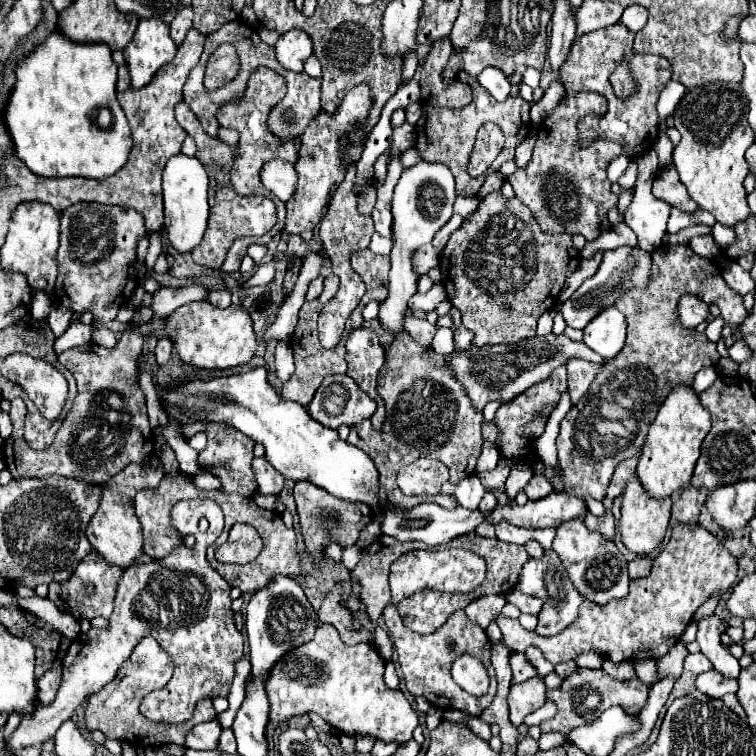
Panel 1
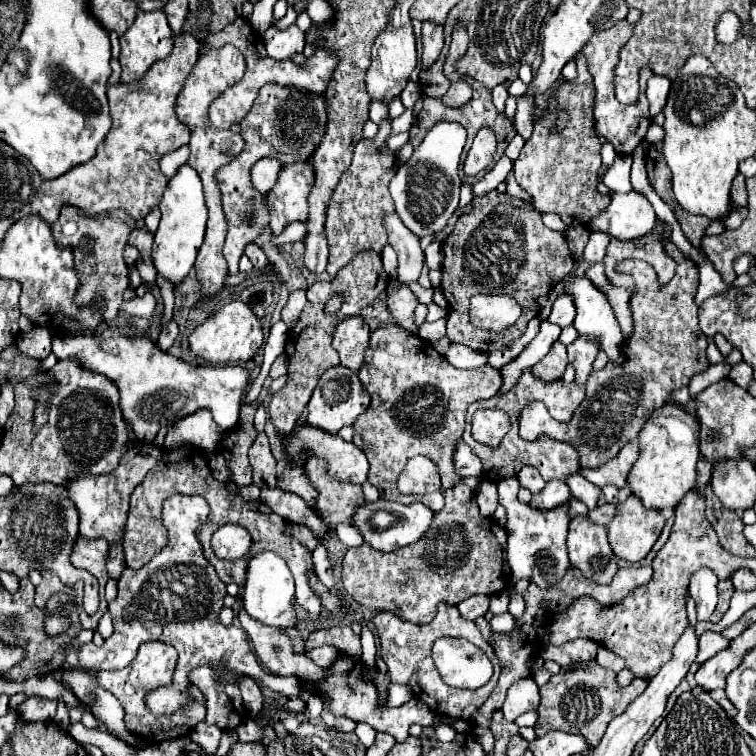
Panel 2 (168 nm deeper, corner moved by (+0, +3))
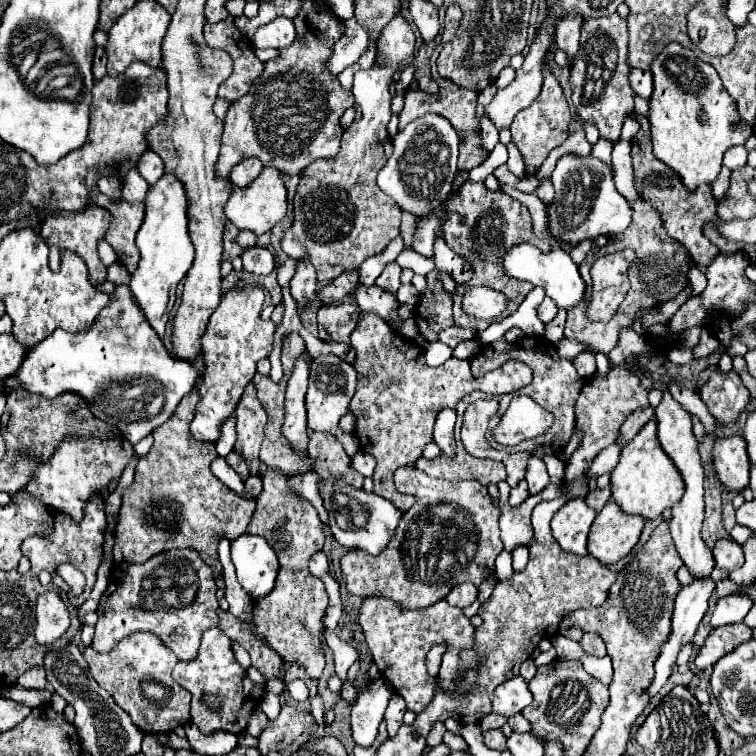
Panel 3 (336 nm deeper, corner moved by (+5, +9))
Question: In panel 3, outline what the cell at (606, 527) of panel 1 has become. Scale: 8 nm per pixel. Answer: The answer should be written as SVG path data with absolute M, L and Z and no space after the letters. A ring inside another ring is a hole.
M595 489L593 493L589 493L589 495L585 497L585 503L587 503L589 507L593 507L595 511L601 511L603 505L605 505L609 499L611 499L611 491L609 491L609 489Z

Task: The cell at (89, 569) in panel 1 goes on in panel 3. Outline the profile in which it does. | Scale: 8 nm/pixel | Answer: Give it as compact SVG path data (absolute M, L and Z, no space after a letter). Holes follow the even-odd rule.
M95 497L93 501L87 503L87 507L85 507L85 515L83 515L83 521L81 521L81 523L71 521L69 515L55 513L55 531L53 531L49 537L45 537L45 539L41 539L41 537L25 539L21 551L23 551L23 555L31 561L31 571L33 571L35 575L39 575L41 571L49 571L51 577L53 577L53 583L61 583L61 581L55 581L55 579L59 579L59 577L55 575L55 569L57 569L59 563L65 563L65 561L67 561L67 563L75 563L75 561L83 563L85 567L77 567L77 569L81 569L81 571L85 573L85 579L87 579L87 591L85 591L83 595L79 595L79 597L69 595L71 603L73 603L75 607L81 607L81 605L87 601L87 597L89 597L89 593L91 593L91 589L93 589L93 585L95 585L97 567L99 567L99 563L101 563L101 555L103 555L101 545L103 545L105 527L107 527L107 523L105 523L103 499L101 499L101 497Z

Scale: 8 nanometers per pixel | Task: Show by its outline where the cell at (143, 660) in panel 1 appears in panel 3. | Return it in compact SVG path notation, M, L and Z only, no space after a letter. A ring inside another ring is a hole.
M135 633L119 641L111 655L101 655L91 647L87 647L83 655L93 679L113 695L115 703L129 713L131 721L143 733L171 733L175 727L191 721L191 693L171 677L177 657L157 635Z

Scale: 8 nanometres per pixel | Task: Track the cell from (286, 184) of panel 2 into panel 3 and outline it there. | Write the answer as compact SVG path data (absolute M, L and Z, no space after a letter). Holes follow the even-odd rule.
M265 167L265 171L245 189L235 187L227 205L225 205L225 217L239 229L251 229L257 235L267 233L273 229L287 213L287 187L283 183L283 175L275 167Z

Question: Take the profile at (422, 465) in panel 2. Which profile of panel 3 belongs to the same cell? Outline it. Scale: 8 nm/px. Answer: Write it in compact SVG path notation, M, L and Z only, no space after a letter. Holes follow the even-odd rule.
M413 465L399 467L395 471L395 487L399 493L409 493L417 497L417 503L407 511L395 539L391 539L391 547L379 555L367 555L365 551L347 551L341 557L341 575L351 595L361 599L367 597L387 597L405 609L423 609L447 597L447 593L461 583L473 583L479 587L489 575L495 573L495 557L503 551L503 543L499 539L499 507L493 505L493 499L485 485L471 481L445 481L433 479L419 471Z

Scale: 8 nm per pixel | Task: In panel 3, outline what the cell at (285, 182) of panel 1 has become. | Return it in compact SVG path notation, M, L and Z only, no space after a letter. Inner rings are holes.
M255 157L251 159L243 159L239 165L233 167L231 171L231 183L237 187L247 187L255 181L255 177L263 171L263 163Z

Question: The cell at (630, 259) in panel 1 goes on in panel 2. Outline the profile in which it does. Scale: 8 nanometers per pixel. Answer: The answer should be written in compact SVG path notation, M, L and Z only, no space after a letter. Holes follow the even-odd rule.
M560 295L552 305L552 313L550 313L548 321L554 325L560 325L560 327L566 327L566 325L572 325L574 315L576 315L576 307L572 303L572 297Z

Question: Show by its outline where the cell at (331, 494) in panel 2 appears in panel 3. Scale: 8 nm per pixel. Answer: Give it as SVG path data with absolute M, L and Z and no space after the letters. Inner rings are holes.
M311 433L309 435L309 457L313 463L313 471L321 479L343 479L351 487L363 487L363 475L357 471L351 471L349 467L349 455L339 445L339 441L333 435L323 433Z

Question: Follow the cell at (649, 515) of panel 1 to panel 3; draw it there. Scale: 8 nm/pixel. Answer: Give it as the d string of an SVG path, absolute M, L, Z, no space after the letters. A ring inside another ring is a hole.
M611 499L591 525L589 553L597 561L611 565L625 559L639 541L645 519L619 511L619 505Z

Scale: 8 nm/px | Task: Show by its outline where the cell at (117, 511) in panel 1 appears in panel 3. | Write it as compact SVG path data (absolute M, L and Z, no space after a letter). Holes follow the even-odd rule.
M113 437L107 441L65 439L51 457L51 461L41 463L41 467L33 473L33 479L25 489L33 493L47 507L67 513L75 523L79 523L83 519L87 501L103 493L111 481L119 479L123 469L129 465L133 457L135 457L135 449L123 437Z

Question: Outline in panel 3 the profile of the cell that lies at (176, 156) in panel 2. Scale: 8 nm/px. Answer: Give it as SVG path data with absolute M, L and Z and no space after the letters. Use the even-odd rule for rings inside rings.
M147 151L147 155L143 155L143 163L139 163L139 173L149 185L153 185L165 173L165 163L155 151Z

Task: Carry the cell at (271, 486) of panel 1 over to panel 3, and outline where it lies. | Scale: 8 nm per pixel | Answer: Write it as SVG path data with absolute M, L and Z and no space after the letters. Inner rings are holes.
M253 383L245 387L245 393L235 409L237 417L237 441L235 451L243 455L243 459L251 465L253 475L259 475L259 449L263 443L263 427L267 423L267 415L255 395Z

